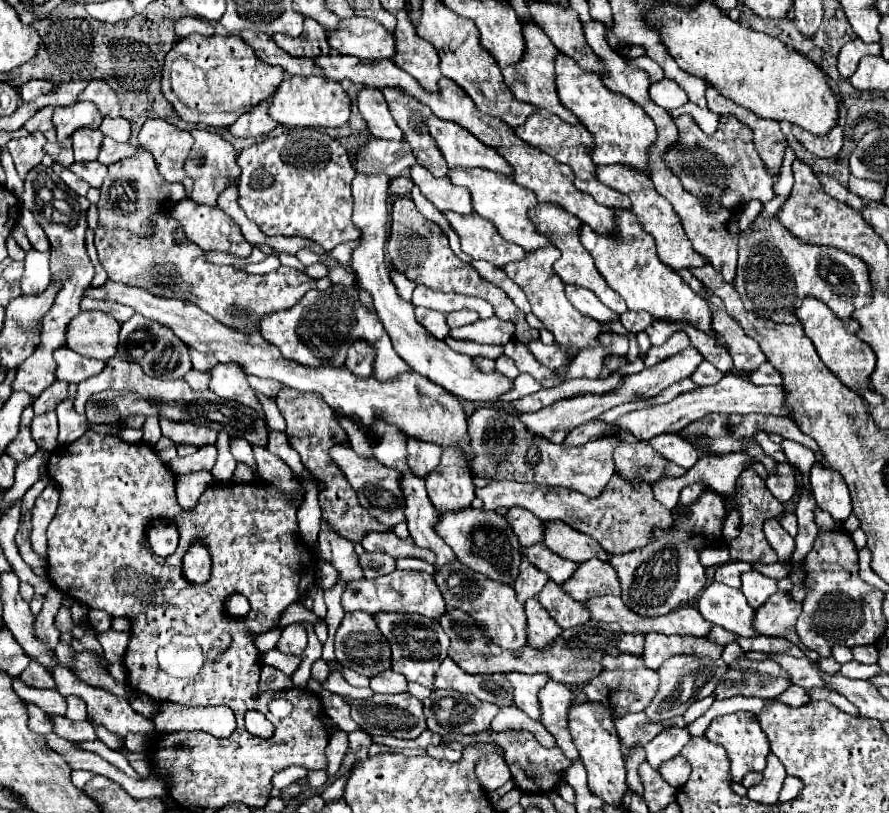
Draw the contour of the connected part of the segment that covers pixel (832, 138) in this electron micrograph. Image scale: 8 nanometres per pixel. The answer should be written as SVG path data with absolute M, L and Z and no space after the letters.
M839 125L829 135L825 135L823 139L803 131L801 127L793 127L793 135L807 151L811 151L819 159L835 159L839 149L843 147L843 131Z

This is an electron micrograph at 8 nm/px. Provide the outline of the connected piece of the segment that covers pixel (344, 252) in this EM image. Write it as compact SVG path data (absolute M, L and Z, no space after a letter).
M345 243L345 245L339 245L339 247L335 247L333 251L329 251L327 257L335 259L339 265L343 265L345 269L349 269L349 273L355 277L355 271L351 269L351 253L353 253L353 249L357 249L357 247L359 247L359 243Z

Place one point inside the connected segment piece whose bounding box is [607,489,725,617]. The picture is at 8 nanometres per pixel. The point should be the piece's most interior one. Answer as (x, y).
(654, 581)

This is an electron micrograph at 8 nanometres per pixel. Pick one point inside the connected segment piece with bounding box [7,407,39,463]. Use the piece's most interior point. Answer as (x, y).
(24, 446)

